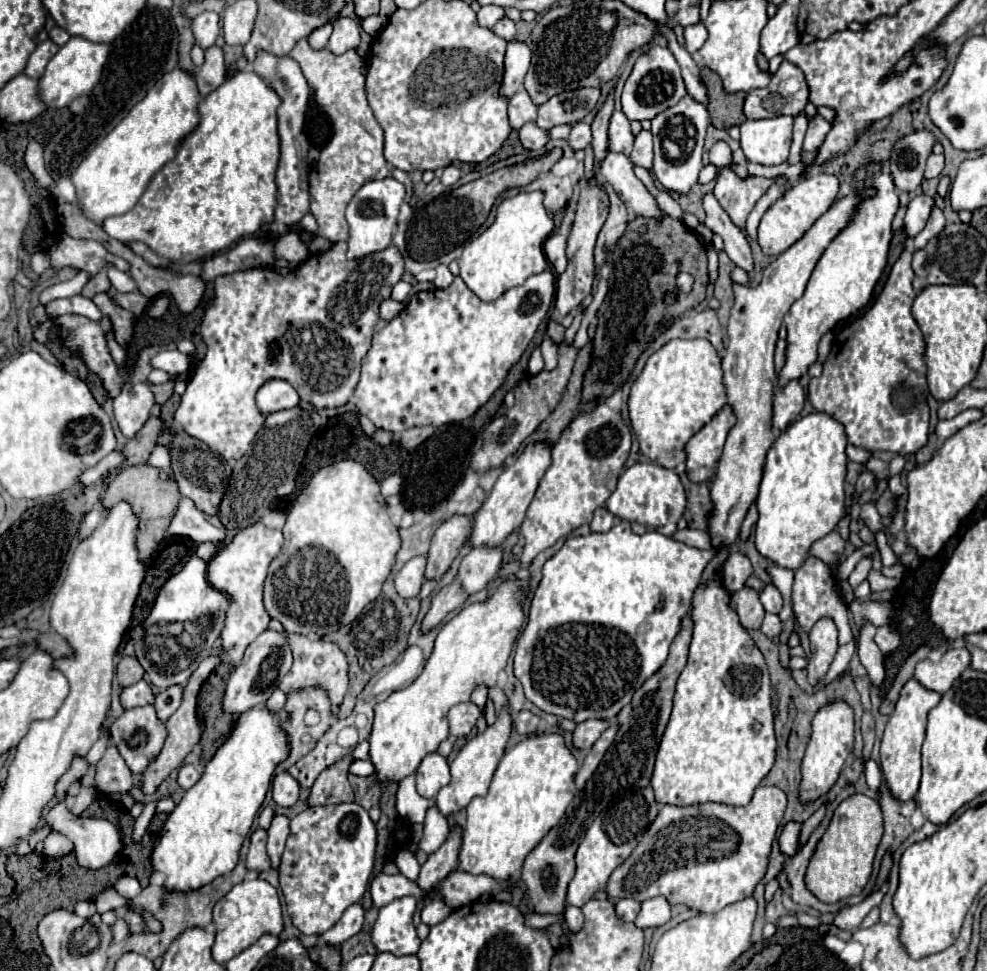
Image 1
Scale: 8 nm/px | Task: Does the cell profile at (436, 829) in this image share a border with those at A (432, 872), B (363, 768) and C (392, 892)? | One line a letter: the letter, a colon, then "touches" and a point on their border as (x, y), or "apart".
A: touches (443, 841)
B: apart
C: apart

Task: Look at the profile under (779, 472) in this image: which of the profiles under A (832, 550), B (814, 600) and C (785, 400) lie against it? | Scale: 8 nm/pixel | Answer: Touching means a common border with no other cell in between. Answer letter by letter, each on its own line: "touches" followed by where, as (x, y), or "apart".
A: touches (820, 539)
B: touches (802, 564)
C: touches (788, 425)

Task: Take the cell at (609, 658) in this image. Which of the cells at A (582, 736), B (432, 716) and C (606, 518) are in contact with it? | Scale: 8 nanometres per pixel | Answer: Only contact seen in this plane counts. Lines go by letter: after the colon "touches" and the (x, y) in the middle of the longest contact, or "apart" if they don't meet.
A: touches (594, 719)
B: touches (517, 638)
C: touches (605, 532)

